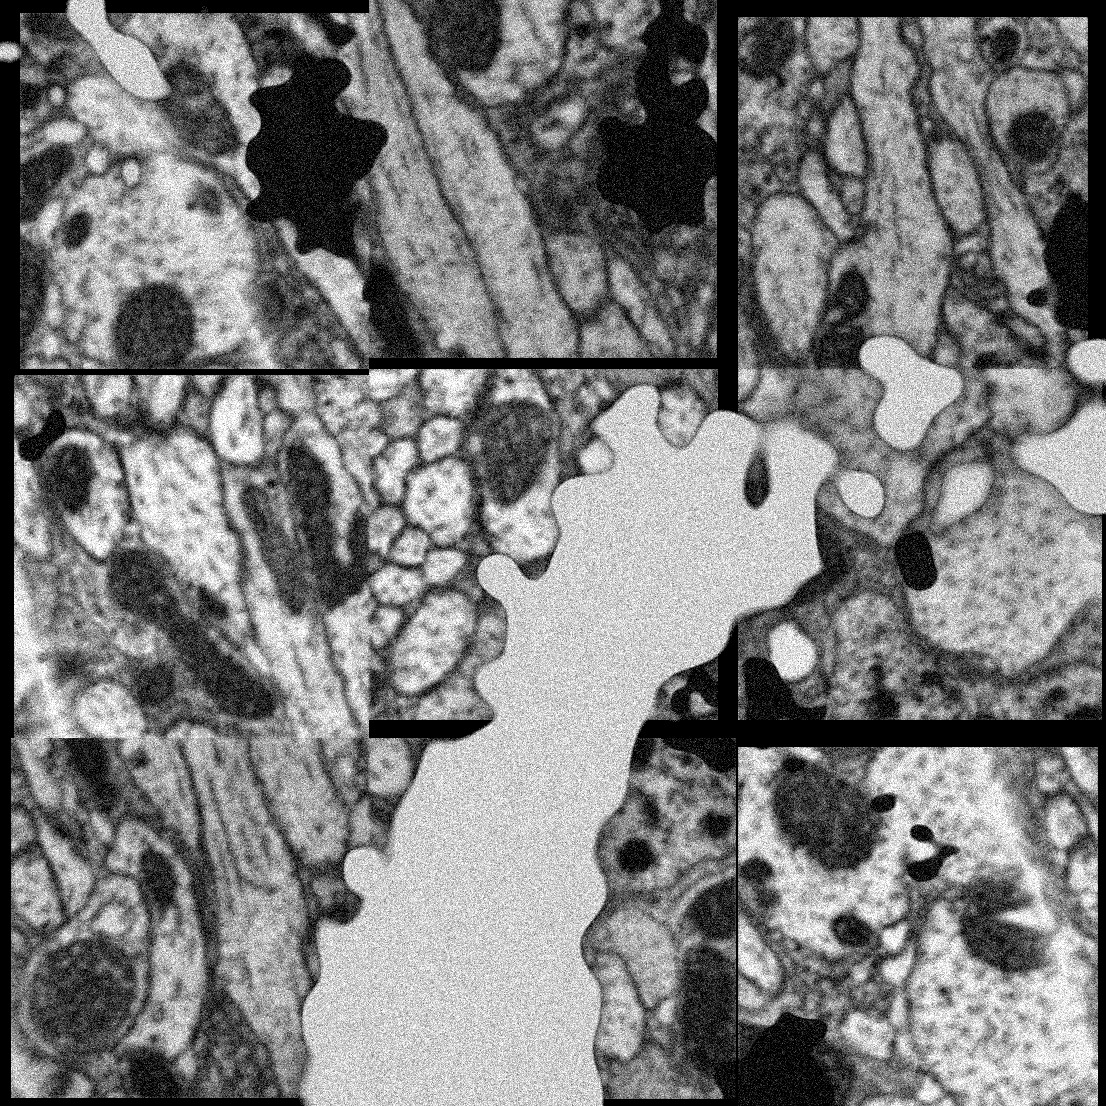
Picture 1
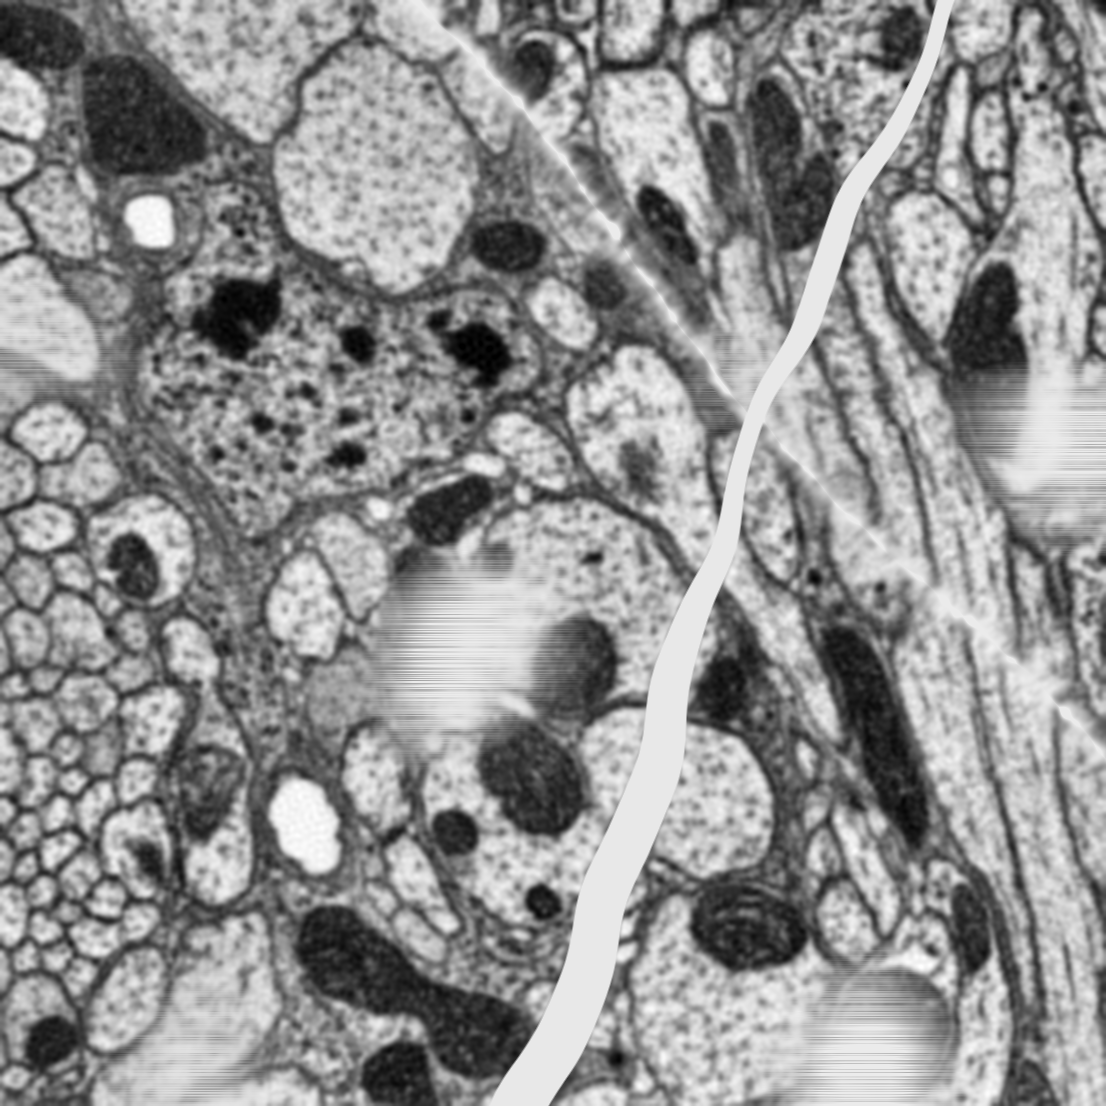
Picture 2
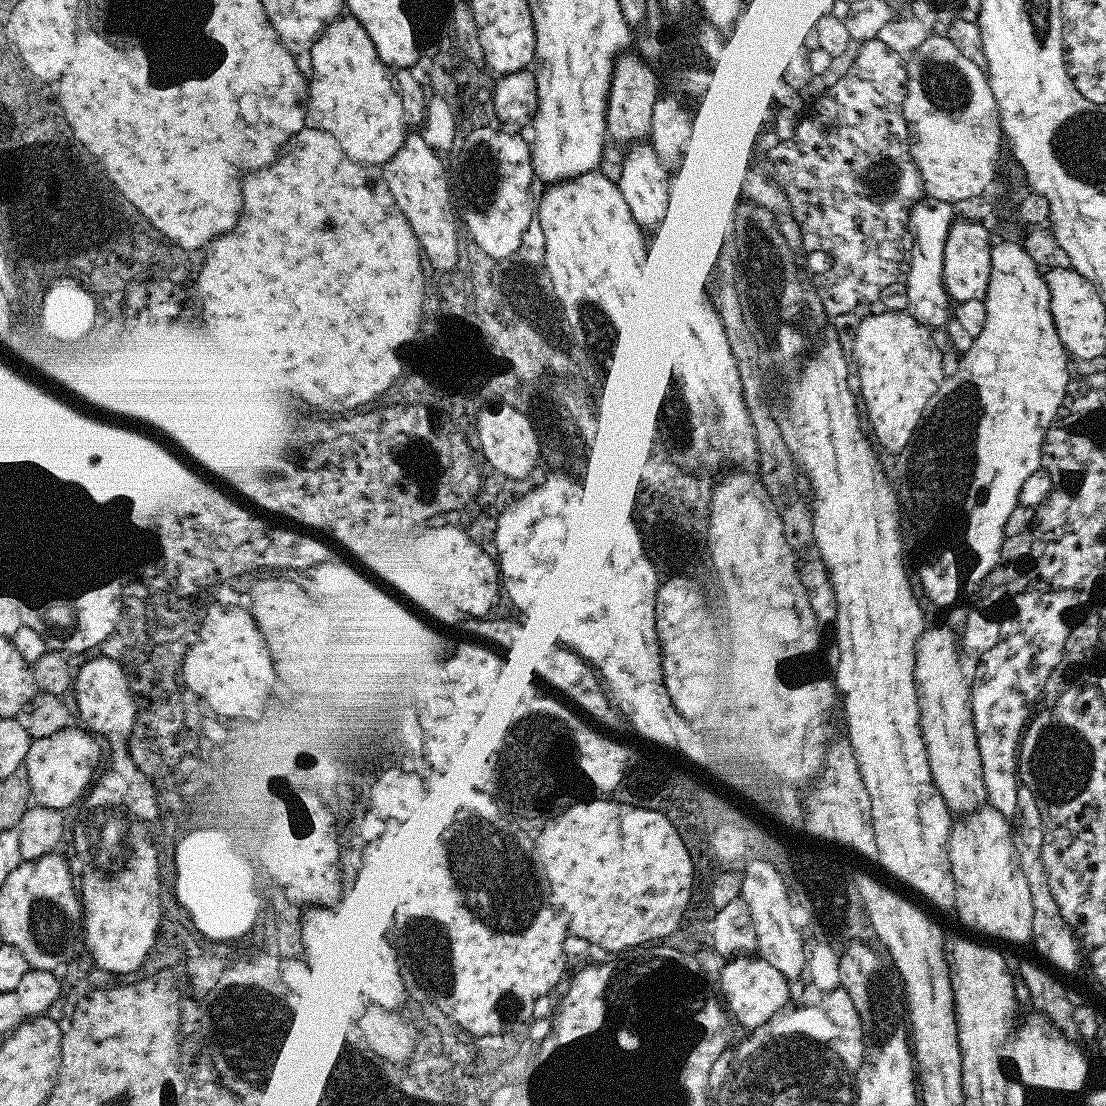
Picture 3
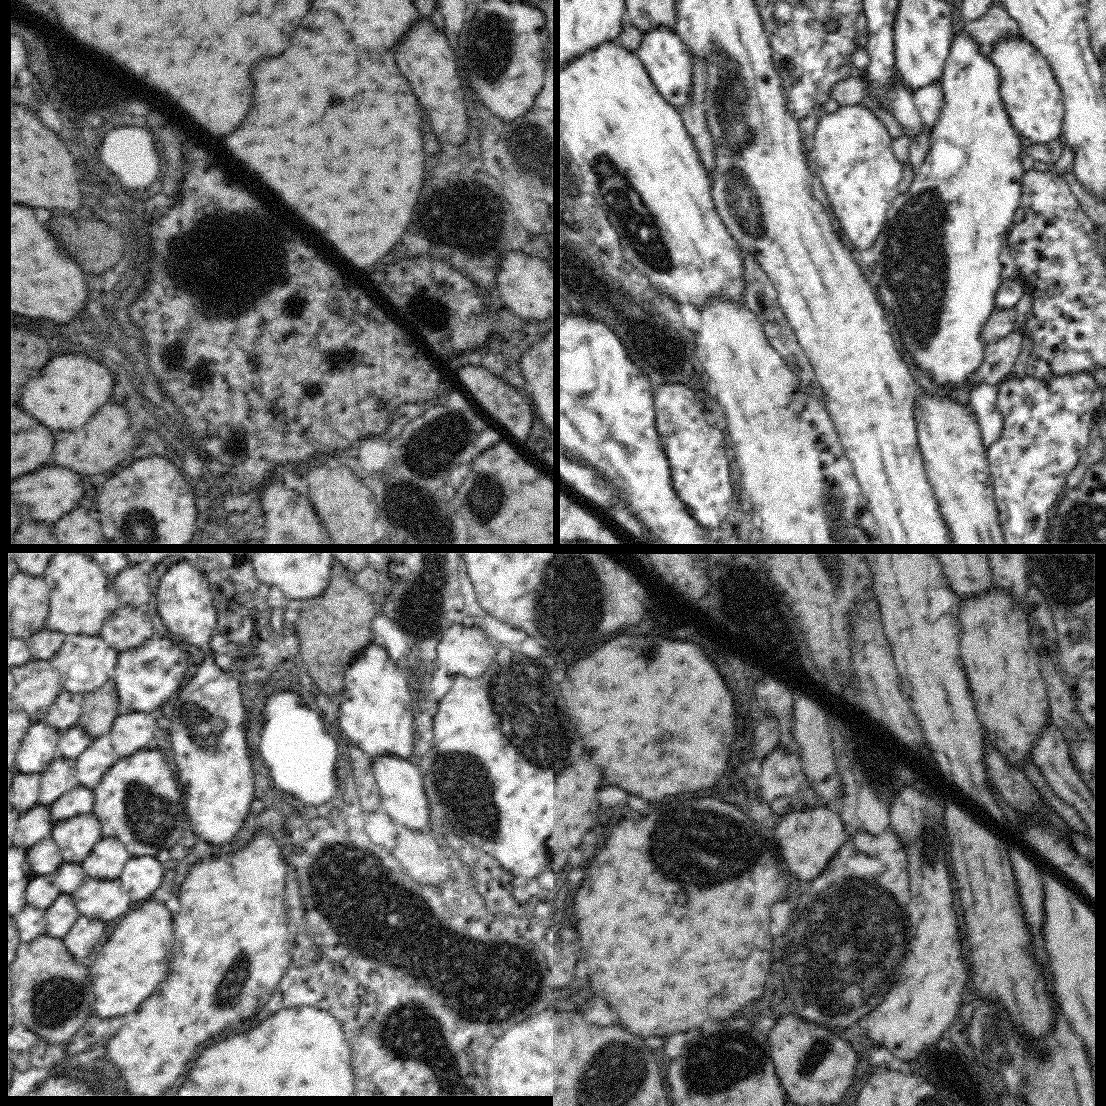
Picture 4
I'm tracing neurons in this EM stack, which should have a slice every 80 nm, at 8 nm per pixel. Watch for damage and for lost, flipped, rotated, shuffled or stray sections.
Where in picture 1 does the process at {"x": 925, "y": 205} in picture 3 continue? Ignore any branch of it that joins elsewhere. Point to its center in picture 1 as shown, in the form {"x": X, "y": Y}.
{"x": 812, "y": 176}

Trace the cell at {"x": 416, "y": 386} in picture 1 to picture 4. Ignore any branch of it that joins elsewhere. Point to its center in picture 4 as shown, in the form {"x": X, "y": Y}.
{"x": 99, "y": 710}

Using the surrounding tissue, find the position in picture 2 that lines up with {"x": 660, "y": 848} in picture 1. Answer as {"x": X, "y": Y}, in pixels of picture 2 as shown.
{"x": 378, "y": 444}

